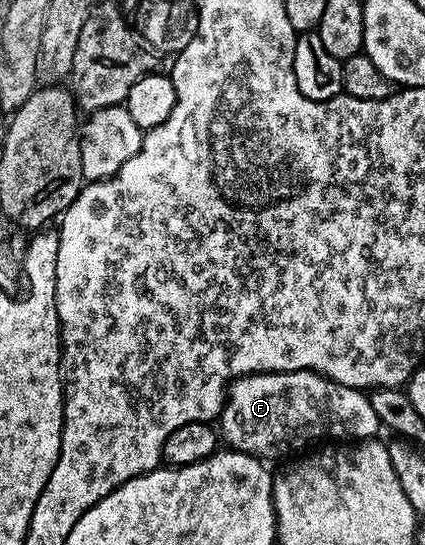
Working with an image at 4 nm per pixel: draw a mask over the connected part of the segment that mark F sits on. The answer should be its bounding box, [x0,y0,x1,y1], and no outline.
[217,372,381,462]

